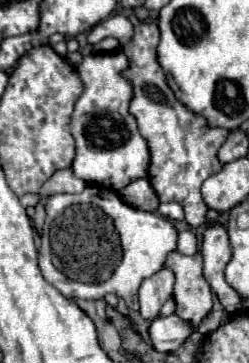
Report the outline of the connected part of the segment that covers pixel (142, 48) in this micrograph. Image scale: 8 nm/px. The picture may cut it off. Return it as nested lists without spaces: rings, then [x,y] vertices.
[[[141,24],[135,28],[135,36],[131,42],[123,46],[123,52],[129,56],[129,68],[125,76],[133,84],[133,100],[129,112],[135,116],[139,124],[139,132],[145,138],[151,152],[149,166],[149,182],[157,192],[161,202],[179,202],[185,210],[185,220],[189,226],[197,228],[205,224],[207,206],[201,198],[201,184],[211,174],[217,174],[223,164],[217,158],[219,148],[225,144],[229,130],[209,126],[201,114],[191,112],[169,88],[165,80],[165,72],[157,62],[157,46],[161,34],[157,24]]]

